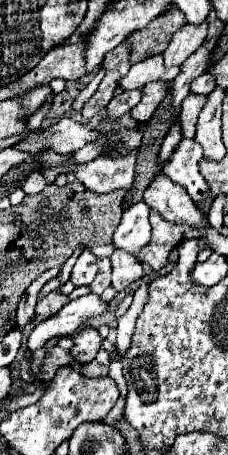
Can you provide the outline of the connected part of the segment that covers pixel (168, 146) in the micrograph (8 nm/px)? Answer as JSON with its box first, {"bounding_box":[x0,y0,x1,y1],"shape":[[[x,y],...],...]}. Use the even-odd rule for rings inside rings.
{"bounding_box":[160,122,182,164],"shape":[[[178,122],[172,126],[172,130],[168,132],[168,136],[164,138],[164,142],[162,142],[162,150],[160,150],[160,164],[164,164],[164,160],[168,160],[168,156],[174,152],[174,148],[176,148],[176,144],[180,142],[180,138],[182,138],[182,134],[180,134],[180,126],[178,126]]]}

